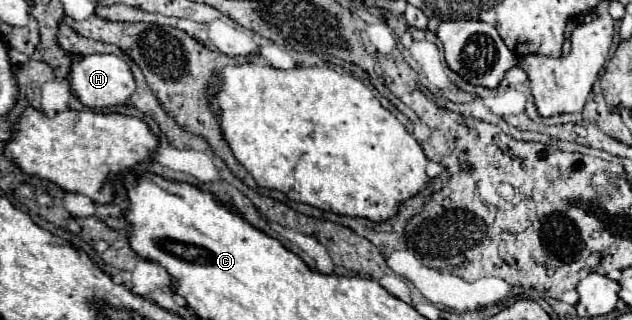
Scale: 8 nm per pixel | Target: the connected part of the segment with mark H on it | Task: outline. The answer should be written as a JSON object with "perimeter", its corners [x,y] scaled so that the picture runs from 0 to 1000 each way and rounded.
{"perimeter":[[[146,169],[146,175],[123,175],[117,188],[111,225],[111,269],[133,331],[155,344],[155,338],[177,338],[177,331],[199,325],[215,281],[215,250],[209,238],[206,206],[187,175]]]}

